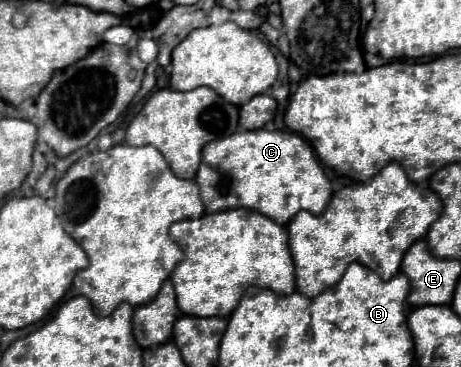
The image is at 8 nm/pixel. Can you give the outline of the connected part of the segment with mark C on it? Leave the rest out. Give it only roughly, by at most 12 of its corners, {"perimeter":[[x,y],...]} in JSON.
{"perimeter":[[242,130],[206,144],[208,212],[282,226],[322,214],[332,184],[310,142]]}

